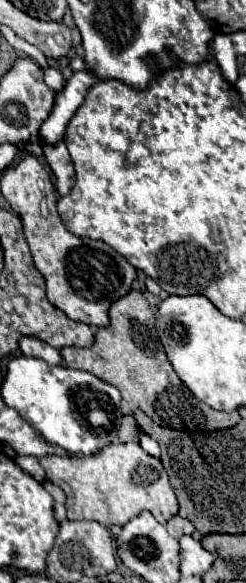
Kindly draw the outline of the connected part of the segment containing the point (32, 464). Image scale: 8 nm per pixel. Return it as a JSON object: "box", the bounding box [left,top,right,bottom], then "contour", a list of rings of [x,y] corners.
{"box":[16,458,46,482],"contour":[[[16,458],[16,464],[18,464],[26,474],[30,474],[32,478],[36,478],[38,482],[46,480],[46,476],[42,474],[42,466],[38,464],[38,458]]]}

